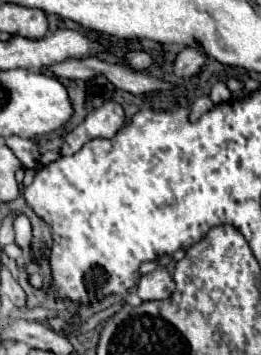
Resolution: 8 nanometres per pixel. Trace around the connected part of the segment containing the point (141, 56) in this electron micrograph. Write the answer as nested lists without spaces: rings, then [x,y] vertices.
[[[143,50],[127,52],[125,62],[135,70],[145,70],[145,68],[151,68],[155,64],[155,56],[151,52],[143,52]]]

